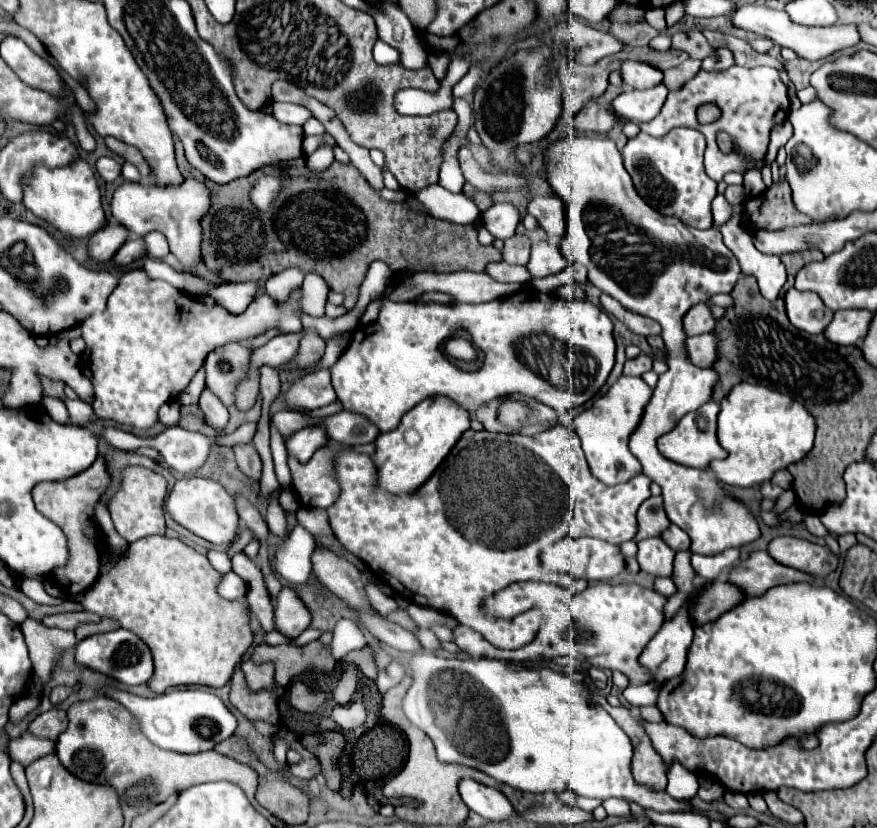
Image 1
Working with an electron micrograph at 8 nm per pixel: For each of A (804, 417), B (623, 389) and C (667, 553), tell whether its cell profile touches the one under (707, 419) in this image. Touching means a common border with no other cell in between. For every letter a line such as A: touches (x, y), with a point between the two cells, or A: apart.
A: touches (718, 439)
B: apart
C: apart

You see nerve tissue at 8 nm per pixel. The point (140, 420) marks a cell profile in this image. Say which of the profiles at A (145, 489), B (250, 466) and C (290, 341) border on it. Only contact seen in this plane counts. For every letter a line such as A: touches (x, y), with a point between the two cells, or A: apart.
A: apart
B: apart
C: touches (292, 332)

